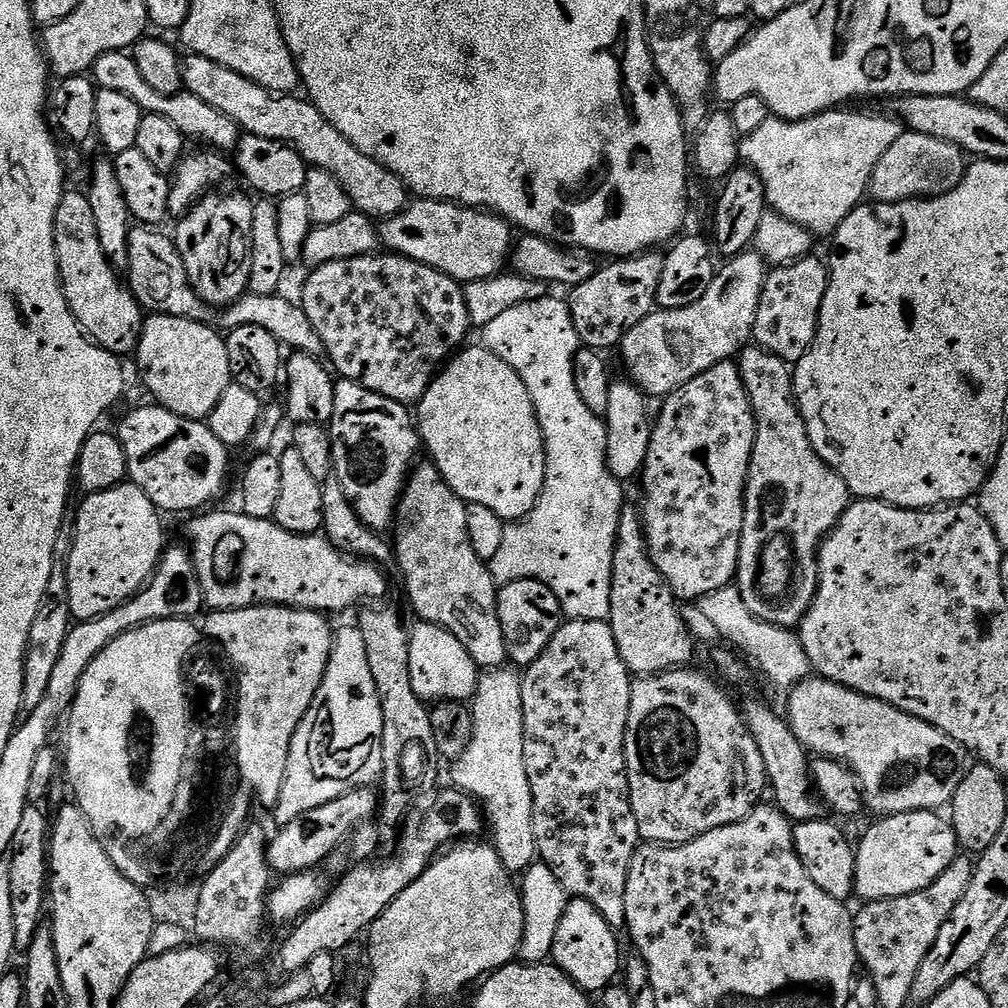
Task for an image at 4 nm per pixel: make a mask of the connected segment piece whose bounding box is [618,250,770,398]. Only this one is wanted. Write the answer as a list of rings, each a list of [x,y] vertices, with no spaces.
[[[755,250],[741,252],[740,255],[731,257],[728,264],[717,271],[714,282],[710,282],[710,290],[698,298],[698,302],[690,302],[690,306],[681,308],[660,308],[653,310],[622,342],[618,345],[618,353],[624,359],[624,364],[629,368],[630,379],[641,392],[649,397],[663,398],[669,396],[678,386],[686,386],[690,378],[698,378],[710,366],[716,366],[723,360],[732,360],[745,344],[753,339],[752,331],[758,314],[758,306],[762,298],[764,283],[770,268],[763,256]]]

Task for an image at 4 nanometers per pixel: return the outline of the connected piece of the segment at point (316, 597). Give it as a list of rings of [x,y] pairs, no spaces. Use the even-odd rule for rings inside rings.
[[[243,510],[207,512],[189,519],[193,520],[188,524],[187,543],[204,591],[204,603],[209,609],[225,612],[231,608],[249,608],[255,604],[284,604],[288,608],[309,608],[312,612],[333,614],[387,597],[384,595],[388,592],[388,580],[380,573],[383,572],[381,565],[341,552],[323,534],[294,534],[290,530],[282,530],[275,519],[250,518]]]

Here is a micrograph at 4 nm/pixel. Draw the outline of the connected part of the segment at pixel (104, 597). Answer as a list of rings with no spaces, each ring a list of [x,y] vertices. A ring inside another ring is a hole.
[[[125,482],[110,490],[87,493],[83,499],[76,512],[76,532],[72,536],[72,546],[68,550],[64,568],[66,594],[72,619],[76,622],[110,614],[110,610],[131,600],[151,580],[156,565],[166,551],[164,524],[160,521],[162,513],[137,484]]]

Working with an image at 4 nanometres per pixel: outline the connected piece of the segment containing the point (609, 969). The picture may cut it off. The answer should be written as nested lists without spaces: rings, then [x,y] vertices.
[[[569,899],[562,922],[558,922],[558,931],[554,933],[551,959],[585,992],[603,993],[615,981],[612,979],[622,972],[622,956],[620,960],[620,944],[616,936],[617,929],[612,928],[606,918],[602,918],[602,914],[590,906],[590,902]]]

